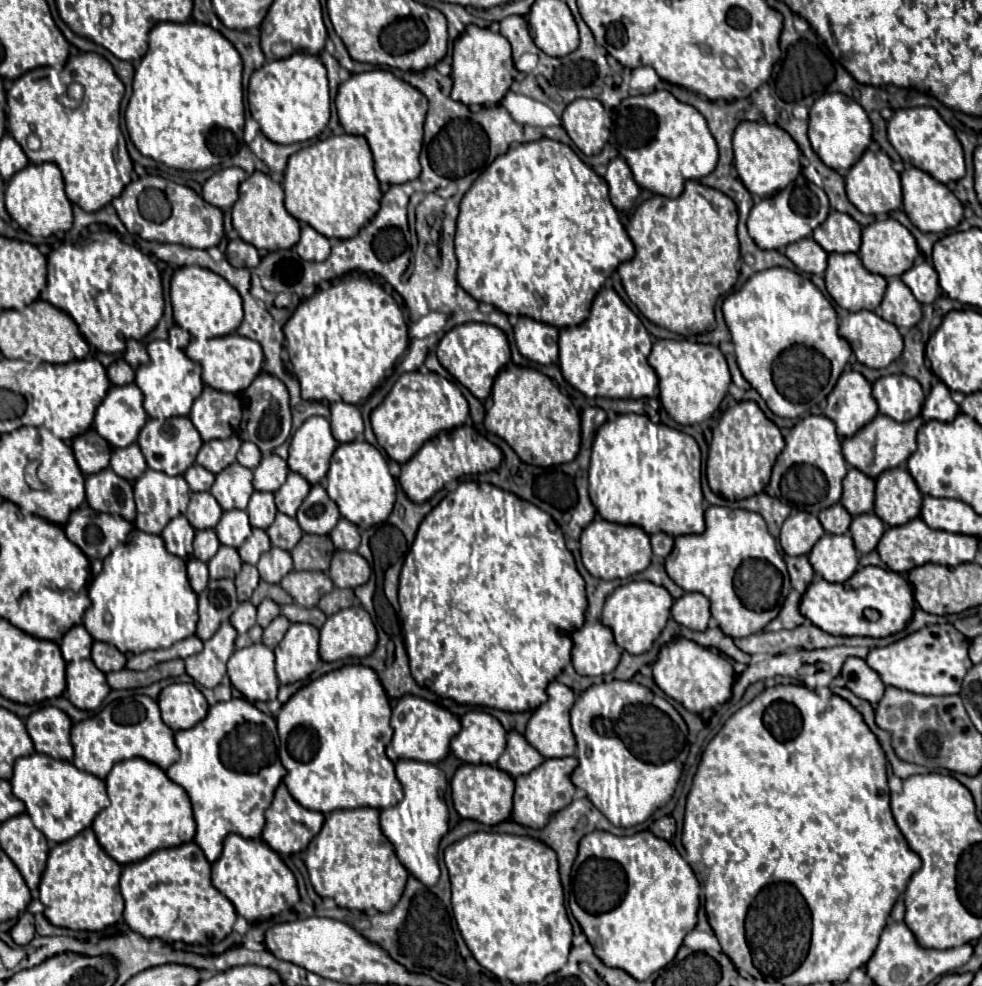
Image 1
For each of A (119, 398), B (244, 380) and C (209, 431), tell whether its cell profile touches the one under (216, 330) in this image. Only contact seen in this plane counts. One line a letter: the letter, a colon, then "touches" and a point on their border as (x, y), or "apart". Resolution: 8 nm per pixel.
A: apart
B: touches (213, 338)
C: apart

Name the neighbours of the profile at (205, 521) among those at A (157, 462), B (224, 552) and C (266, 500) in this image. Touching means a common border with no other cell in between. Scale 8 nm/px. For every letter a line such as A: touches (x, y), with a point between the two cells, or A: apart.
A: apart
B: apart
C: apart

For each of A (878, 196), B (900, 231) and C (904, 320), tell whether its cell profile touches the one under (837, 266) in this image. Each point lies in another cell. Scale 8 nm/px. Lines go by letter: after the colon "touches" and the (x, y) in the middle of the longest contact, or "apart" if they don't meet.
A: apart
B: touches (869, 270)
C: touches (883, 295)

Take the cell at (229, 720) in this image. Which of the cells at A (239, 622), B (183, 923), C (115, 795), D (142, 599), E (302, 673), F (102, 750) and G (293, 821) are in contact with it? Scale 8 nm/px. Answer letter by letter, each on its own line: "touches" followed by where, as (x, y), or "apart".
A: apart
B: touches (202, 851)
C: touches (189, 800)
D: apart
E: apart
F: touches (178, 751)
G: touches (267, 809)

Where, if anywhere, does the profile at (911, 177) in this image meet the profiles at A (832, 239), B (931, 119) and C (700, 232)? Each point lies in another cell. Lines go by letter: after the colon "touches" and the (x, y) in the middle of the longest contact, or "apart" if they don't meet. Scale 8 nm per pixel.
A: apart
B: touches (929, 174)
C: apart

